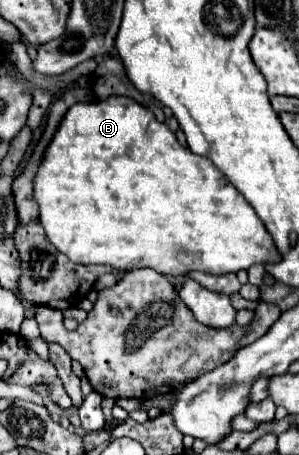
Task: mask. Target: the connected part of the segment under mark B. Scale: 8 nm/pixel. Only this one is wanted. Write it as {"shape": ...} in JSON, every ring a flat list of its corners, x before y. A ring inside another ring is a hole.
{"shape":[[112,96,104,102,92,102,92,104,78,102,66,112,38,168,34,180,34,198,40,206,40,222,46,230,48,240,76,264,108,264,120,272,128,272,136,268,152,268,164,276,180,276,192,270,200,270,208,274,230,274,230,272,236,274,240,270,248,270,252,264,268,264,280,260,280,252,274,246,272,236,268,234,264,224,258,220,254,208,244,200,244,196,240,196,240,192,226,180,226,176,222,176,222,172,208,158,196,156,188,148,180,146,174,132,166,124,158,122,152,110,124,96]]}

